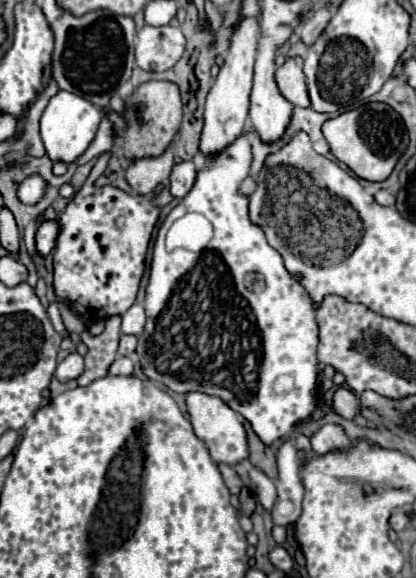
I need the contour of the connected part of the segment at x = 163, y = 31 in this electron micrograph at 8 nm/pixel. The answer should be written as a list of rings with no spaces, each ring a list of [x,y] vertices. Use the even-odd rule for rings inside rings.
[[[145,25],[137,33],[135,61],[145,71],[165,71],[173,67],[185,51],[185,37],[179,27]]]

